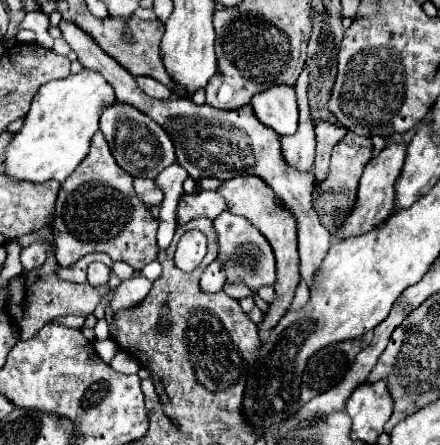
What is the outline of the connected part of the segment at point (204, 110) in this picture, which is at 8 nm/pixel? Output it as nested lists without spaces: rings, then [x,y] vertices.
[[[64,19],[60,21],[58,27],[66,43],[78,55],[78,61],[86,69],[96,69],[101,73],[114,87],[118,101],[134,105],[138,111],[152,117],[170,135],[176,149],[176,161],[188,171],[190,177],[216,177],[226,181],[238,175],[256,175],[256,177],[262,177],[262,181],[266,181],[266,185],[270,185],[280,199],[284,199],[284,205],[290,207],[296,219],[300,275],[310,285],[316,269],[324,261],[332,243],[328,229],[320,223],[312,207],[312,191],[314,191],[312,173],[298,173],[296,169],[290,169],[284,163],[280,155],[280,137],[274,135],[270,129],[266,129],[254,117],[252,107],[246,105],[236,111],[222,111],[210,105],[194,105],[190,99],[182,99],[182,97],[180,99],[170,97],[166,101],[152,99],[142,89],[138,89],[134,77],[124,67],[120,67],[116,60],[108,57],[88,33],[84,33],[80,27]]]

